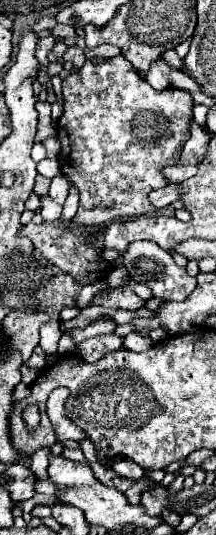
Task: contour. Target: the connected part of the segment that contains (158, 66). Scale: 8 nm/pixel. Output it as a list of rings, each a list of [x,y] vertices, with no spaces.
[[[156,59],[152,61],[148,73],[142,73],[142,79],[146,83],[150,83],[154,89],[166,89],[166,87],[176,87],[176,89],[184,89],[190,93],[200,91],[200,85],[186,73],[186,71],[178,71],[172,65],[168,65],[164,59]]]

